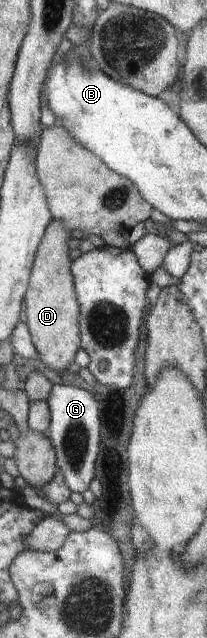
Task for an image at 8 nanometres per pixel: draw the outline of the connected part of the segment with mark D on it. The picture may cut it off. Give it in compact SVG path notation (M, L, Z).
M54 220L47 227L35 255L34 269L31 270L30 285L27 287L27 327L35 344L40 362L54 371L68 369L76 351L80 349L78 337L78 299L74 273L70 273L68 259L68 231Z

